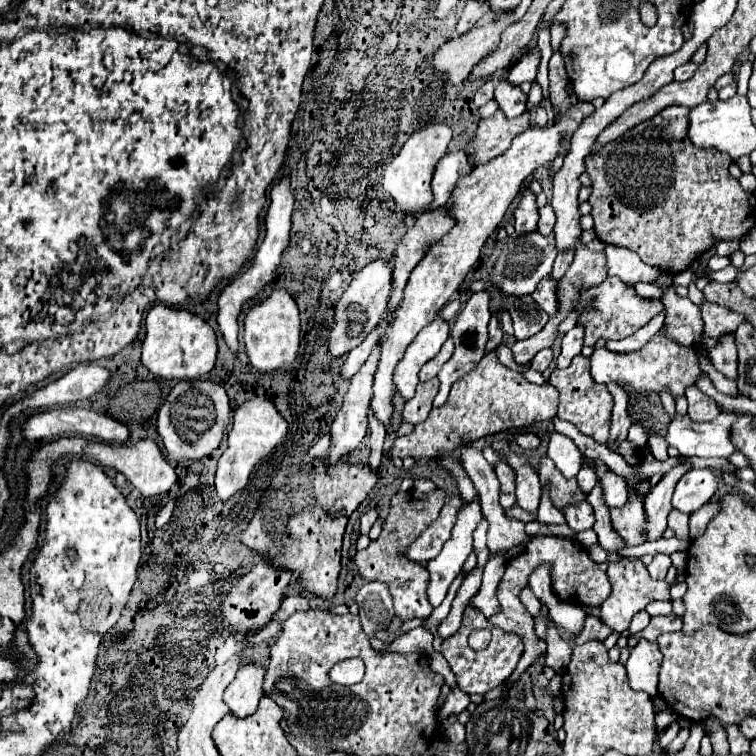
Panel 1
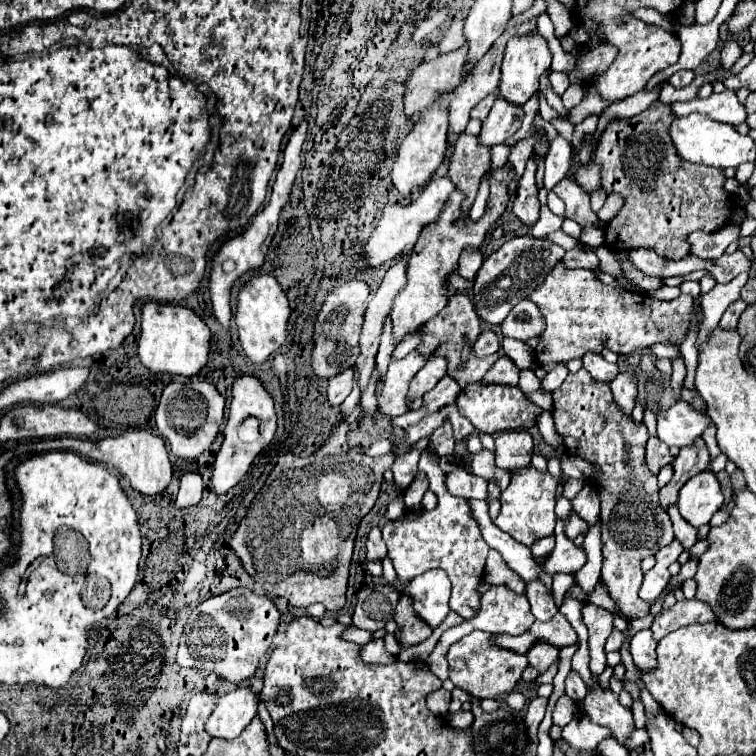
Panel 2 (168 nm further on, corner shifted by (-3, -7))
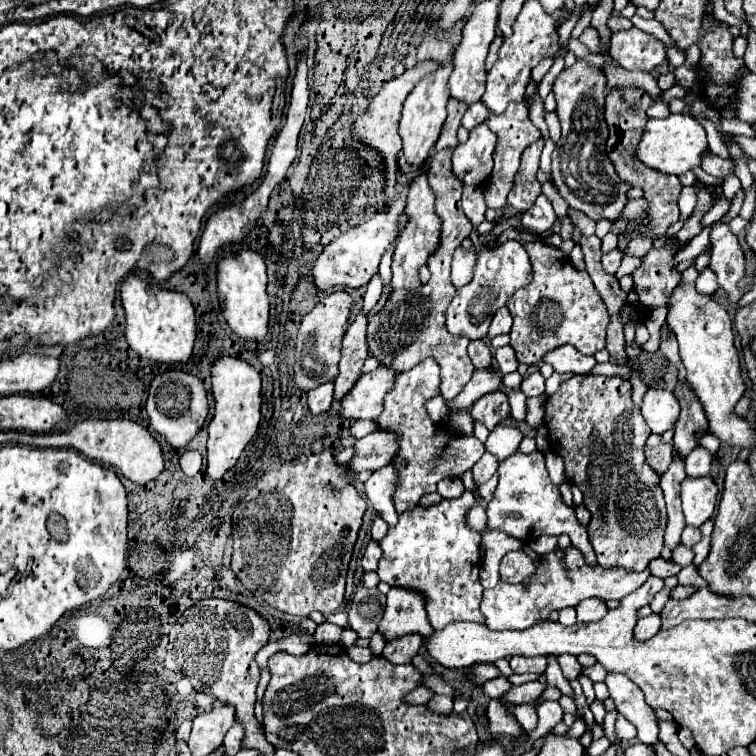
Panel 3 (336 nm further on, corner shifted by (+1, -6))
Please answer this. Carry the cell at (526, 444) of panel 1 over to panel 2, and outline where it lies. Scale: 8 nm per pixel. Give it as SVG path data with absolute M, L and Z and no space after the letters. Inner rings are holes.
M506 431L496 437L496 465L502 469L528 467L532 461L532 435L528 431Z

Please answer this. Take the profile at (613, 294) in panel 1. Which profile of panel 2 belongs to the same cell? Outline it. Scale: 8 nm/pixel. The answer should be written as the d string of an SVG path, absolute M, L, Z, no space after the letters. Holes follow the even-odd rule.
M564 263L544 279L530 297L546 319L546 331L540 335L540 345L534 349L538 363L566 363L580 359L584 353L600 353L604 347L630 355L650 349L654 343L682 345L692 321L692 295L680 295L674 301L658 301L636 291L620 291L604 285L592 269L566 269Z

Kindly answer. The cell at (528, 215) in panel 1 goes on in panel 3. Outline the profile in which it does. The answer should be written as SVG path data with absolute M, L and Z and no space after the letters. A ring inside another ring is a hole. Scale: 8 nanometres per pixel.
M540 138L536 142L532 142L522 154L522 164L516 174L514 188L508 194L508 204L514 206L518 212L528 210L540 194L540 182L536 178L536 172L538 172L538 164L540 164L542 146L544 146L544 140Z

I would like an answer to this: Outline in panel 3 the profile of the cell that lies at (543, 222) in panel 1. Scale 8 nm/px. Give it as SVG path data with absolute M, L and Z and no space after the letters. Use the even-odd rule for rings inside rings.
M538 196L536 202L522 214L522 226L532 232L546 232L556 220L556 214L552 212L552 204L548 204L546 196Z

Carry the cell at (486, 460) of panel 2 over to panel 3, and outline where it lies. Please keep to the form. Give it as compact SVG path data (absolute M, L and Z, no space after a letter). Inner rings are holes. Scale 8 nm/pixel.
M426 358L408 372L402 372L394 380L394 388L384 396L384 410L376 418L378 430L388 430L398 436L400 450L392 456L390 464L398 472L398 484L394 492L394 508L398 514L418 506L424 494L436 492L436 484L448 476L460 476L472 468L484 454L484 444L474 436L450 434L450 430L434 424L426 412L426 402L440 394L440 366L436 360Z

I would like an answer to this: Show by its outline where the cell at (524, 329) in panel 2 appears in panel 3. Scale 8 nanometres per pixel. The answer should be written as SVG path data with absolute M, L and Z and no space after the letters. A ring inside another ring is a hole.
M498 308L494 312L494 316L492 316L492 324L488 328L488 336L494 338L498 334L506 334L510 326L512 326L512 316L510 316L508 308Z

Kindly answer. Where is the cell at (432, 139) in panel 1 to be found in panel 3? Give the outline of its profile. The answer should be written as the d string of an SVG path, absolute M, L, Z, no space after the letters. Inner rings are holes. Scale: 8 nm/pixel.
M446 62L440 64L440 68L428 76L424 76L408 94L404 108L402 108L402 118L400 118L400 138L402 138L402 154L406 158L408 164L416 164L422 166L432 150L432 146L436 144L438 136L440 136L440 128L446 120L446 104L450 98L448 92L448 76L452 72L454 64Z

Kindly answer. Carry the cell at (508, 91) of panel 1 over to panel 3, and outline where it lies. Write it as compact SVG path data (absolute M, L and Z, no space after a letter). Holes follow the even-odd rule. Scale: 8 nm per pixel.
M480 124L470 132L464 144L458 144L452 154L452 172L462 184L480 186L488 170L492 170L492 152L496 136L488 132L488 124Z

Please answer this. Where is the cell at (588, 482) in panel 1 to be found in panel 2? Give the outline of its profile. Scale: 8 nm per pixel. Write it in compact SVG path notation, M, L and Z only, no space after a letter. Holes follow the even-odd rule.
M586 483L584 489L570 503L572 503L572 509L584 521L588 521L588 525L594 525L596 523L598 513L600 513L600 497L596 495L596 489L590 483Z

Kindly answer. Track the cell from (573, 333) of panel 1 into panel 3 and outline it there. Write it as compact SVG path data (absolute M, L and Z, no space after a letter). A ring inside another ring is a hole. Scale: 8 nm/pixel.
M532 372L532 374L528 374L524 380L522 380L522 392L524 392L524 396L542 396L544 394L544 376L540 374L540 372Z

